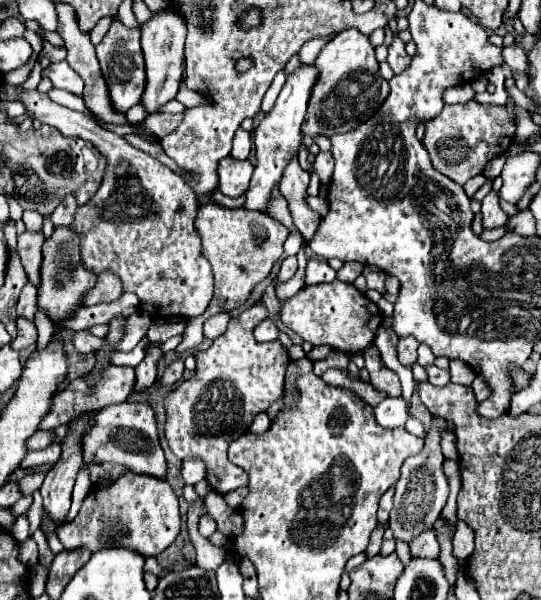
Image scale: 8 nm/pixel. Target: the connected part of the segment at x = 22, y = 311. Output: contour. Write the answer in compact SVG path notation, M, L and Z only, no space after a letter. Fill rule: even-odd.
M28 283L22 293L20 293L20 299L18 299L18 307L16 307L16 313L18 317L28 317L30 321L34 321L34 315L36 315L36 287L32 283Z

